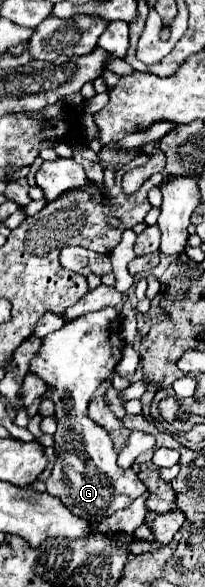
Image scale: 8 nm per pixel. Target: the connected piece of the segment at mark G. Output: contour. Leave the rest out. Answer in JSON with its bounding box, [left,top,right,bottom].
[30,308,146,518]

